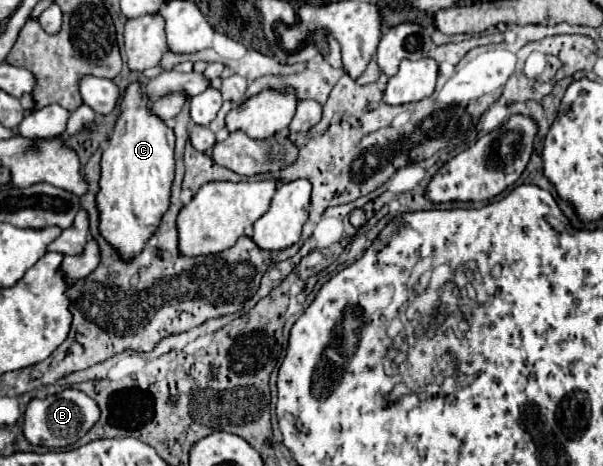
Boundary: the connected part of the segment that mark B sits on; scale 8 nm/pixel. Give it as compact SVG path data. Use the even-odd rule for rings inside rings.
M65 389L59 395L49 395L45 399L33 399L25 409L23 433L31 445L41 447L67 447L77 443L99 419L97 403L77 389Z

